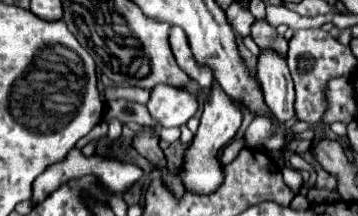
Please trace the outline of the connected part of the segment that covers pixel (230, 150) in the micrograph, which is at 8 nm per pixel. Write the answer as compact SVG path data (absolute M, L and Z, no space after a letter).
M236 138L234 142L230 142L230 144L220 152L220 162L222 162L222 164L230 164L230 162L234 160L234 156L236 156L242 148L246 148L246 140L244 140L244 138Z

